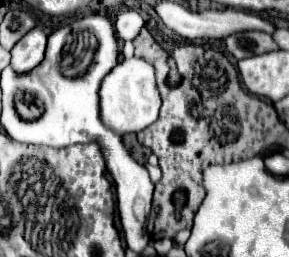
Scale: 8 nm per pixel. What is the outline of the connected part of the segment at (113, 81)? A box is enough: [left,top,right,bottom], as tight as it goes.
[100,58,160,136]

